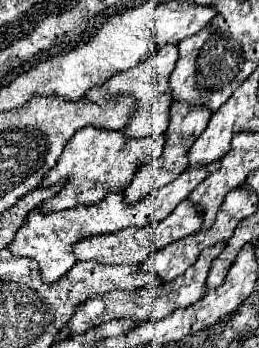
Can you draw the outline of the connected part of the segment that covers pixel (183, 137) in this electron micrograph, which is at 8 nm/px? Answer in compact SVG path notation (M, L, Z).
M172 103L170 107L170 121L168 121L168 129L164 133L166 137L166 143L164 143L164 153L162 157L158 159L152 159L152 161L142 161L138 171L134 173L132 177L132 183L130 187L124 191L124 203L130 205L130 203L138 203L142 195L154 191L154 189L160 189L168 183L172 183L184 169L186 169L186 151L194 145L194 141L198 139L198 135L206 129L206 123L210 119L210 111L204 111L204 107L186 107L184 103Z

